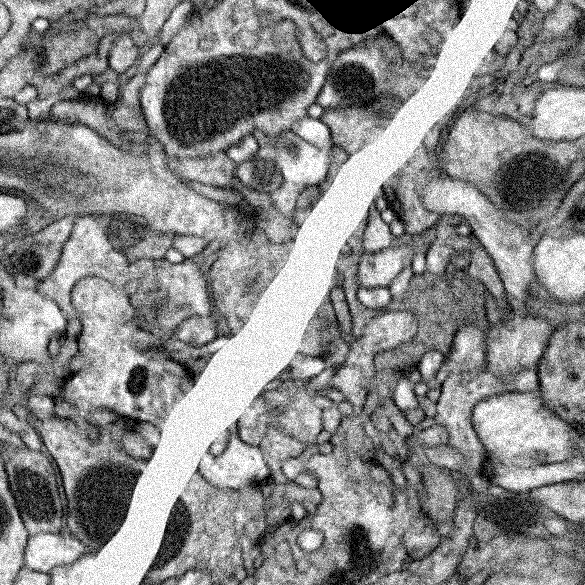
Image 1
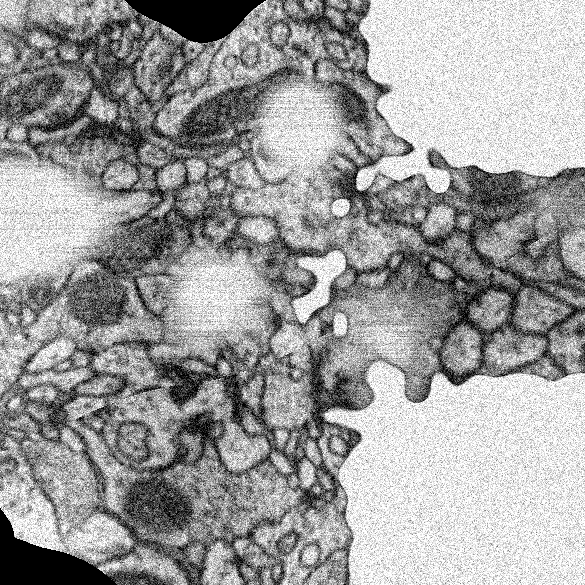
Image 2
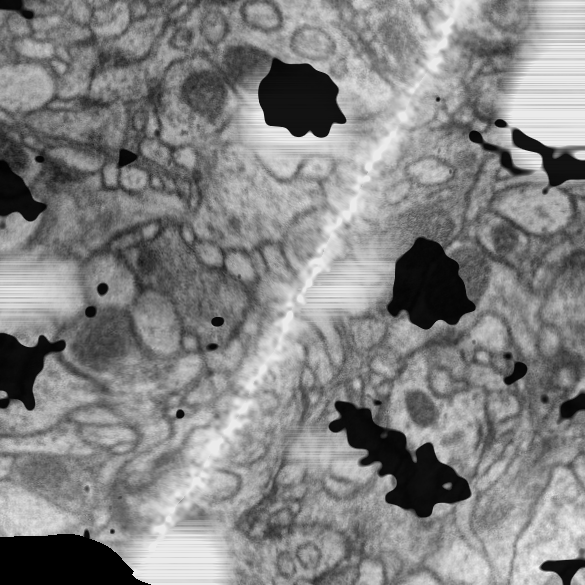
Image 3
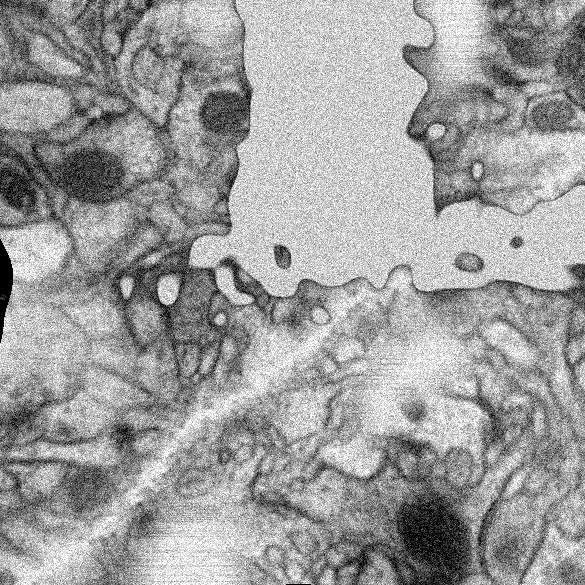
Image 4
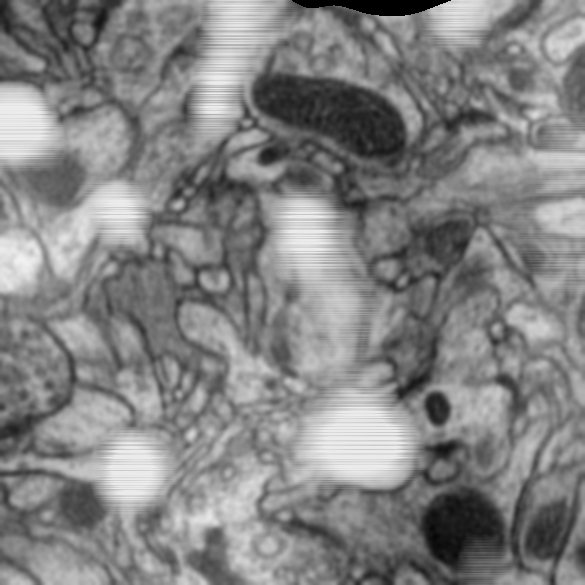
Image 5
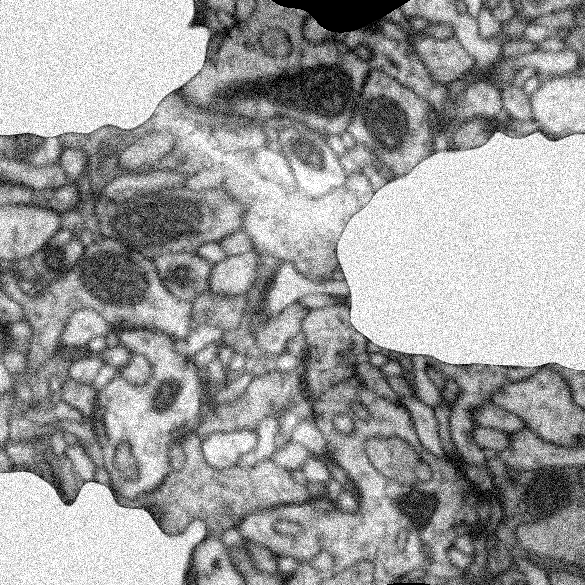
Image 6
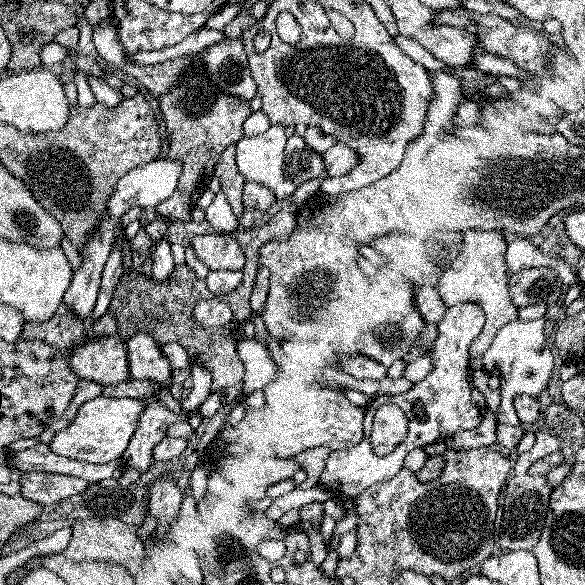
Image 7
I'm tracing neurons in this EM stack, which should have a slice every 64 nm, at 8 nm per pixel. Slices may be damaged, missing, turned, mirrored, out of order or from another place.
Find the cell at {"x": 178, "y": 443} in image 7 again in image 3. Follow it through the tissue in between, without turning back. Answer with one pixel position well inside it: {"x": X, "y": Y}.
{"x": 103, "y": 436}

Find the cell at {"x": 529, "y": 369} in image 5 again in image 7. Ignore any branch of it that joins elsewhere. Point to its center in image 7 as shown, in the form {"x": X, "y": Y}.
{"x": 527, "y": 410}

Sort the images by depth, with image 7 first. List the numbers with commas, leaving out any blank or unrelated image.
7, 1, 5, 4, 2, 6, 3

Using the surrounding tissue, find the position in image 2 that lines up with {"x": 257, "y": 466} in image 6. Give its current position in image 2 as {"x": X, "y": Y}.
{"x": 265, "y": 470}

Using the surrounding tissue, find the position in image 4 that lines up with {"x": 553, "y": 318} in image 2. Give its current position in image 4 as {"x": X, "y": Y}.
{"x": 79, "y": 317}

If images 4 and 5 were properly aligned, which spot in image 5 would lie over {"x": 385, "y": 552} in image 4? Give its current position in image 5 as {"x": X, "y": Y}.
{"x": 412, "y": 559}

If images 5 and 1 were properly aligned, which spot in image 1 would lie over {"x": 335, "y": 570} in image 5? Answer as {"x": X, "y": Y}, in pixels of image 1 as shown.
{"x": 256, "y": 570}

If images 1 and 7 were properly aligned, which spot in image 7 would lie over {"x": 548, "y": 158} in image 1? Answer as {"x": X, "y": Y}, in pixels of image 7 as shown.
{"x": 45, "y": 152}

